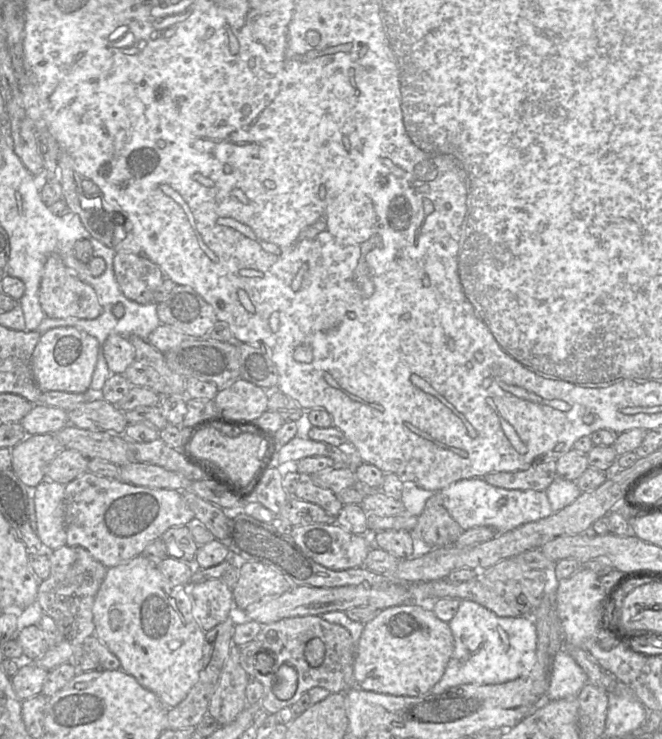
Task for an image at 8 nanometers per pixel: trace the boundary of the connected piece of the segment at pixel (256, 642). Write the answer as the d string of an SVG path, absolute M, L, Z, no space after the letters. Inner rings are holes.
M318 615L284 618L261 625L258 635L240 647L240 664L249 679L257 680L263 687L260 706L269 714L291 707L313 687L327 689L330 694L345 693L355 688L355 646L347 629L327 622ZM283 664L292 666L298 676L297 689L292 698L280 700L272 687L277 670Z

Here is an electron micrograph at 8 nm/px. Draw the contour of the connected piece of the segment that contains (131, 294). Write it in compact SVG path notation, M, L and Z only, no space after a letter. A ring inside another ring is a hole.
M117 252L113 267L122 293L139 304L152 303L156 289L165 275L160 267L145 255Z

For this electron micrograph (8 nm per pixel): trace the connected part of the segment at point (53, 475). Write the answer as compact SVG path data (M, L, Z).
M63 449L45 468L45 480L68 484L88 471L88 458L72 449Z

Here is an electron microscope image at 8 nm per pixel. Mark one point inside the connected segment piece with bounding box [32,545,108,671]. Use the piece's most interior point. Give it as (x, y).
(67, 596)

